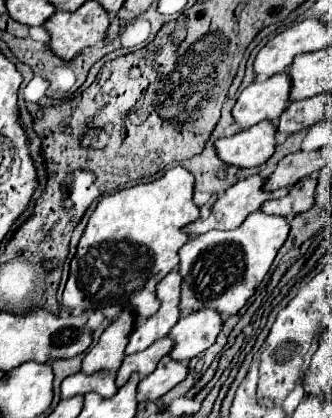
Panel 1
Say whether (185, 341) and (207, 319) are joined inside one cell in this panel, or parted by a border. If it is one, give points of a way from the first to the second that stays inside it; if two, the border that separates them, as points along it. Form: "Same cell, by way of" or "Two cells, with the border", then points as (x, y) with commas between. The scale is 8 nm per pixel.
Same cell, by way of (198, 330)

